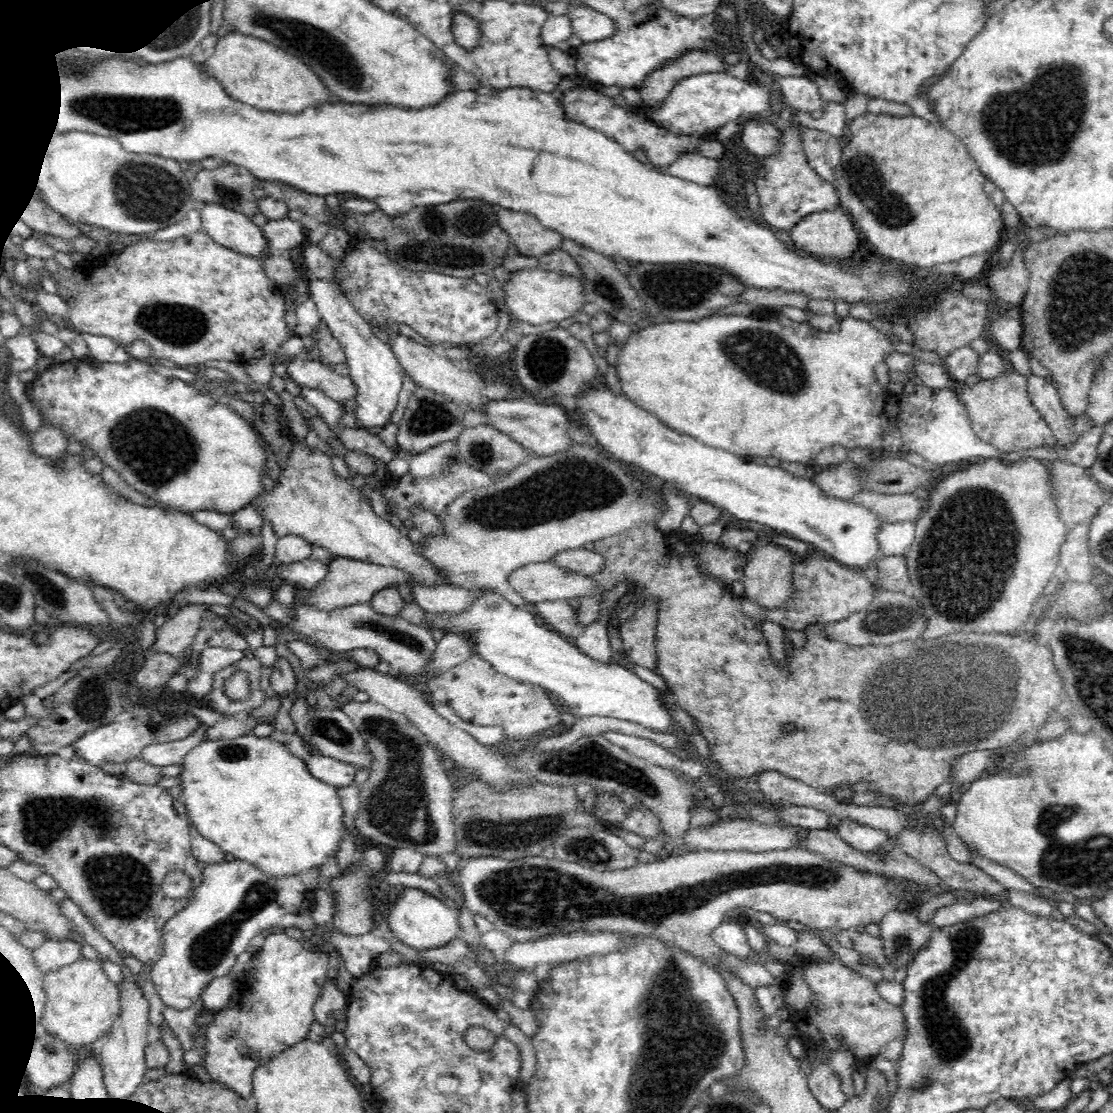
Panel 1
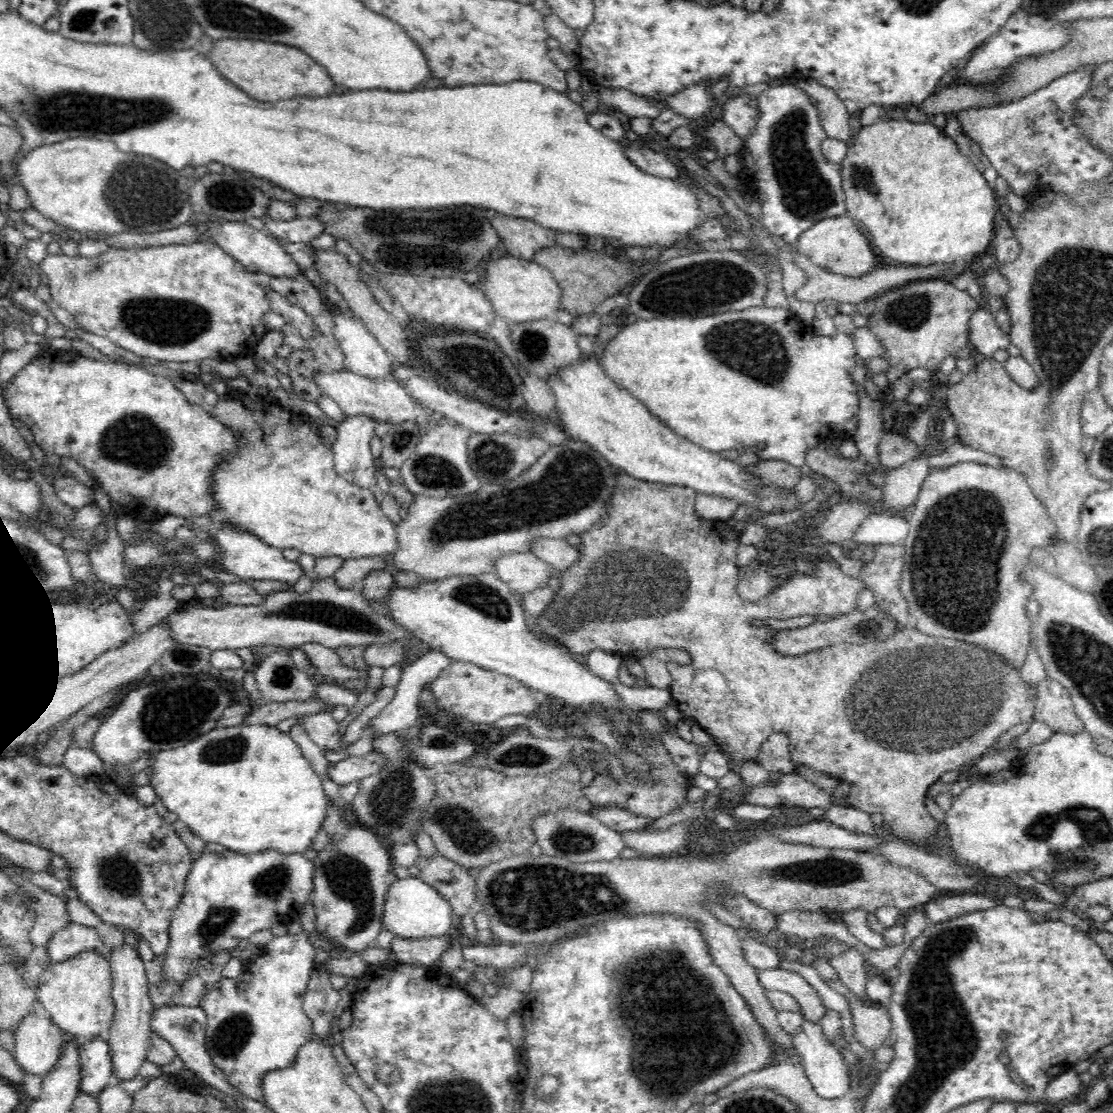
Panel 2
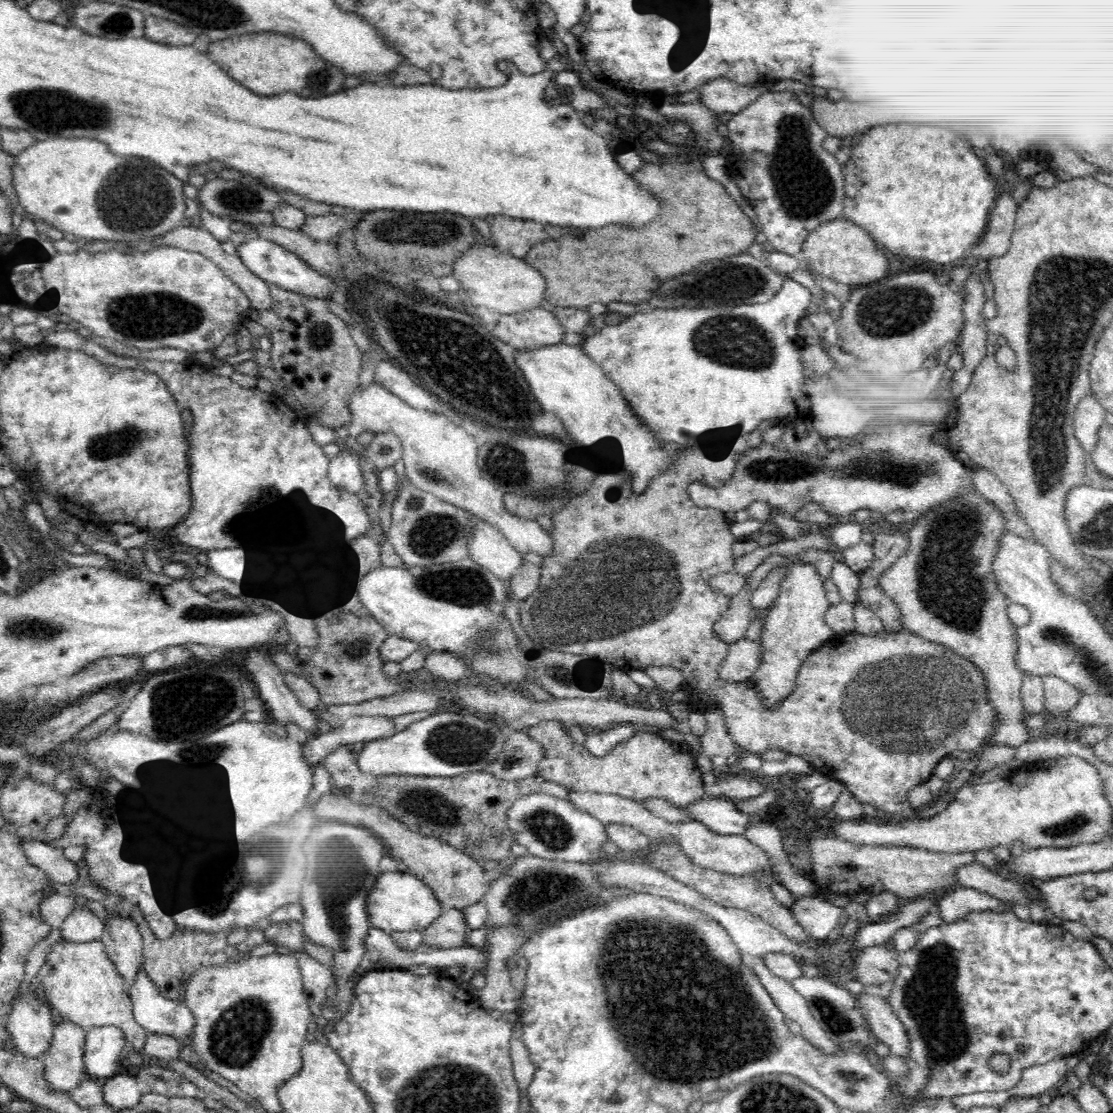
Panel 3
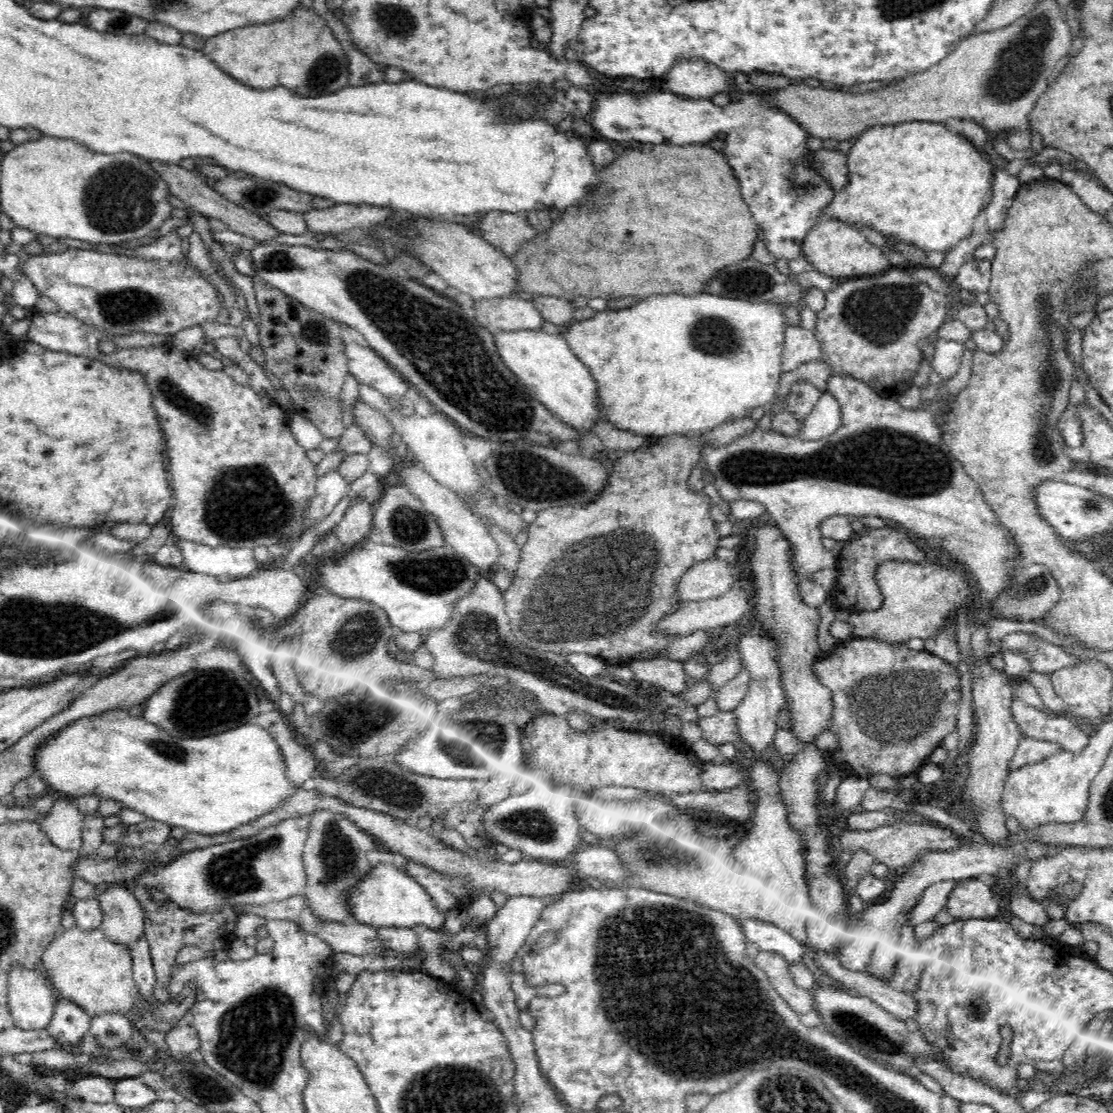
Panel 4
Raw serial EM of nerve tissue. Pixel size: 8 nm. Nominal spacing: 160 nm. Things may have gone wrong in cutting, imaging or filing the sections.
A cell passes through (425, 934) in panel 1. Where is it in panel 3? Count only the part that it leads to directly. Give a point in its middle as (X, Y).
(400, 902)

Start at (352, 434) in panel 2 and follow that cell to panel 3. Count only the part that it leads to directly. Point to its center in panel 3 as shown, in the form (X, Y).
(346, 473)

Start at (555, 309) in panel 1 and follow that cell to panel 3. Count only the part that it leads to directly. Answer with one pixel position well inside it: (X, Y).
(506, 284)

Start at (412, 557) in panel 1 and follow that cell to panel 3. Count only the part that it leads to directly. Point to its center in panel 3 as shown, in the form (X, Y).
(258, 480)

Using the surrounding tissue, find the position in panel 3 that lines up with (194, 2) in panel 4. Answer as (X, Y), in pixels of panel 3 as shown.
(198, 4)

